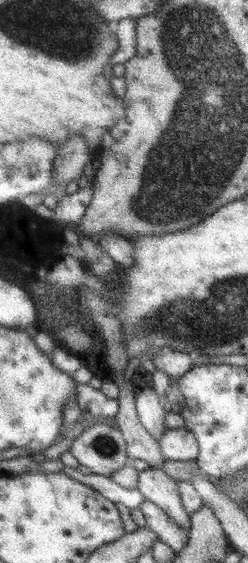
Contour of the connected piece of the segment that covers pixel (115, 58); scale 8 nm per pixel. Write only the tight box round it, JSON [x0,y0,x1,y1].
[103,18,136,79]

